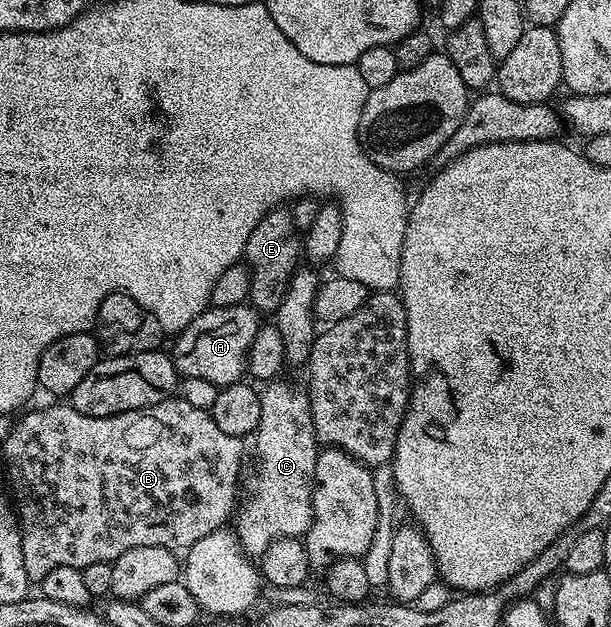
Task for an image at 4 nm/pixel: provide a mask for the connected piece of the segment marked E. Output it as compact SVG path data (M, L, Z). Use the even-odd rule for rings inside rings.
M283 205L265 213L265 217L261 217L261 221L257 221L257 229L253 229L253 233L249 233L249 241L245 245L243 254L246 266L251 268L251 297L249 303L256 311L274 313L281 305L291 275L300 266L300 235L301 233L295 227L290 210Z

